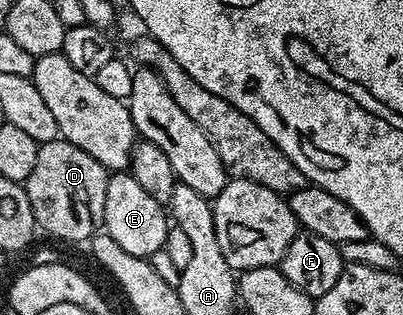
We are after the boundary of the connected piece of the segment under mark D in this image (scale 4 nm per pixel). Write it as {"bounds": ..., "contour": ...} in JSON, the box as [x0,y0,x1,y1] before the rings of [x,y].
{"bounds":[24,136,107,243],"contour":[[[59,136],[53,142],[41,143],[32,176],[28,176],[24,183],[35,223],[41,229],[43,226],[54,238],[89,243],[102,226],[107,177],[105,166],[88,156],[84,148],[76,148],[76,144],[67,142],[65,138]]]}

